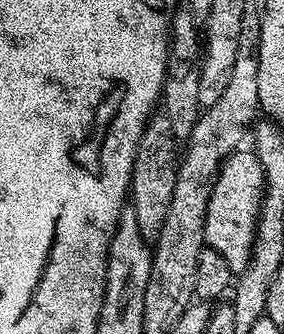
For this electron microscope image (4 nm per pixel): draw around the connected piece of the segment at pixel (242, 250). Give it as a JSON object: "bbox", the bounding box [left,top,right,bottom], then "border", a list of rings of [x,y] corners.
{"bbox":[205,148,265,276],"border":[[[238,148],[224,162],[213,182],[207,201],[205,245],[219,252],[227,260],[227,268],[240,276],[253,259],[253,239],[257,236],[257,217],[261,211],[261,197],[265,194],[265,172],[256,153]]]}

